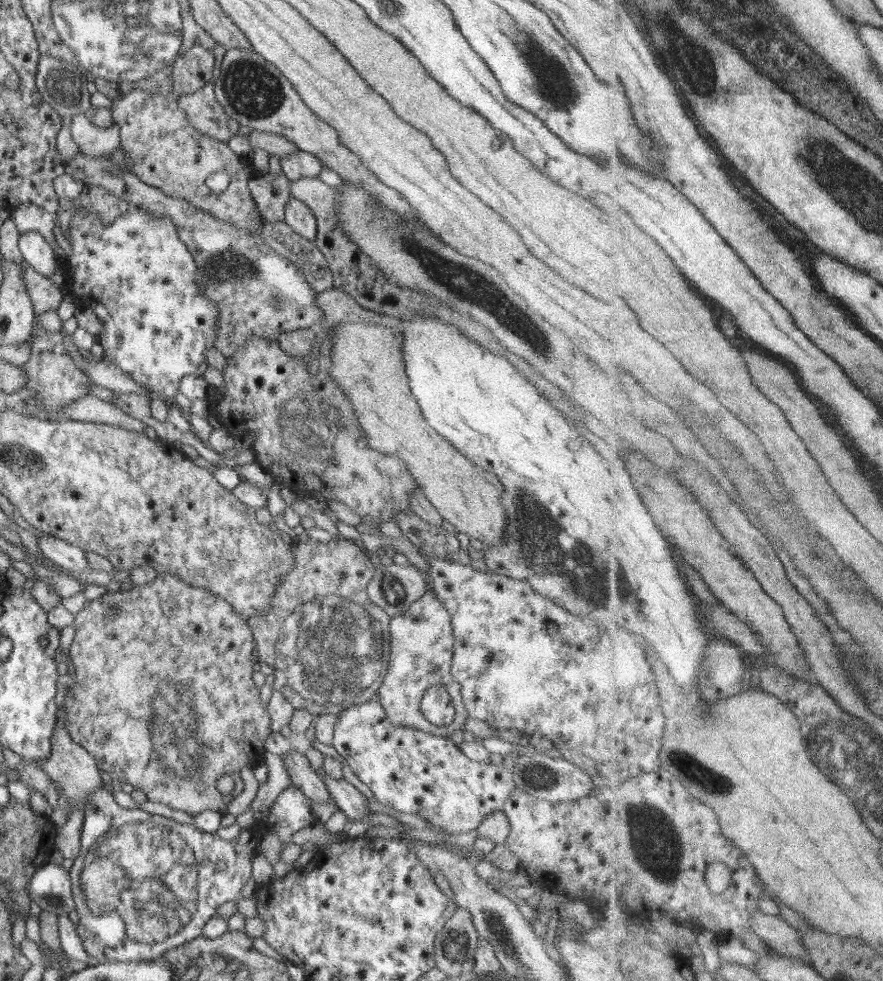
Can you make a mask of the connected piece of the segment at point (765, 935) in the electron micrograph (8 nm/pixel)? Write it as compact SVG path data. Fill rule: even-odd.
M758 910L752 914L752 928L770 947L778 948L784 954L806 958L808 964L814 965L814 959L804 943L804 935L799 928L790 925L780 915L768 914Z

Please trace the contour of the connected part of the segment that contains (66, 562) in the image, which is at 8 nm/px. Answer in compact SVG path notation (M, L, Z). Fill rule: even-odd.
M40 532L38 538L38 548L40 552L56 565L76 571L86 571L90 568L86 560L85 552L80 547L70 545L66 541L53 536L53 534L43 534Z

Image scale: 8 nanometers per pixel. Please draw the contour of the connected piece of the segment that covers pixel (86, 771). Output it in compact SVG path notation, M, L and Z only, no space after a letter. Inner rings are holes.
M60 725L54 727L51 737L51 755L47 760L37 762L38 767L44 770L52 781L56 781L62 787L60 792L63 793L61 795L58 794L58 807L54 809L49 818L56 828L60 828L64 823L68 822L71 808L83 810L83 804L85 804L87 796L92 791L104 787L94 755L88 753L82 746L72 740L67 727L60 727Z

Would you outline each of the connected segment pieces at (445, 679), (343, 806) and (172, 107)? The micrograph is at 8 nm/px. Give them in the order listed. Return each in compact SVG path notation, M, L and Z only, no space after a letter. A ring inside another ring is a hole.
M428 589L424 596L421 596L416 602L410 605L408 610L398 614L398 616L391 617L388 628L390 630L391 638L391 652L388 661L388 674L383 677L382 684L378 687L376 696L386 712L386 718L398 726L412 726L418 731L425 731L426 733L444 734L444 732L434 732L434 724L428 722L424 718L424 714L420 712L420 703L426 689L436 685L444 685L446 688L454 689L455 683L450 674L451 660L453 658L454 635L452 632L452 617L448 613L448 609L444 607L444 603L436 597L436 593L432 589Z
M315 770L315 773L323 780L329 794L335 800L337 809L341 810L351 822L362 820L371 814L367 798L354 785L349 784L345 779L333 780L325 772L319 774Z
M153 87L146 90L134 89L119 99L112 101L110 111L112 120L120 124L120 140L122 149L126 151L126 161L130 170L144 183L164 191L171 197L182 198L194 206L212 214L217 219L222 219L238 225L240 229L250 232L261 228L261 216L248 186L254 176L243 168L244 157L238 156L226 142L218 141L208 135L201 134L188 120L183 107L182 96L173 91L156 91ZM214 172L226 172L230 176L230 183L223 192L214 192L206 185L206 178Z

